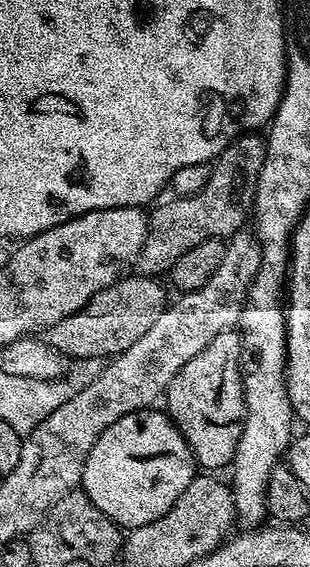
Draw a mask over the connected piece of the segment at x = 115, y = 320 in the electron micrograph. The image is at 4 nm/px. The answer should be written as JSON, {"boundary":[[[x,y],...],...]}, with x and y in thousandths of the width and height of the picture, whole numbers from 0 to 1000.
{"boundary":[[[490,487],[390,489],[355,504],[332,504],[271,545],[187,564],[187,571],[139,584],[135,596],[219,635],[235,631],[335,631],[358,635],[406,621],[419,607],[435,607],[484,586],[484,577],[510,557],[523,557],[529,527],[526,496]]]}

